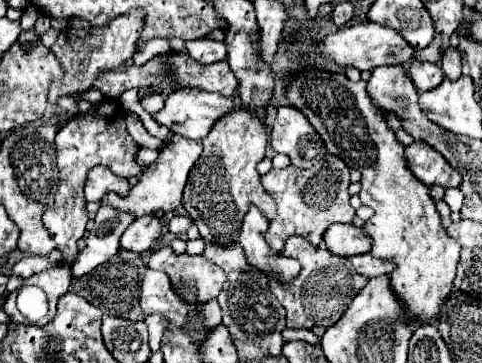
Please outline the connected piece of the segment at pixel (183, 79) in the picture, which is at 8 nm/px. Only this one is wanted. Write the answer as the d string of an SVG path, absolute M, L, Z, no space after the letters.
M159 54L155 58L151 58L147 64L143 66L127 66L127 68L117 68L117 70L107 70L101 72L95 78L93 88L101 90L105 96L109 98L119 98L125 90L129 88L163 88L163 90L181 90L181 88L199 88L199 90L207 90L207 92L219 92L227 98L233 98L237 94L237 80L227 64L227 60L215 62L215 64L199 64L197 60L191 60L191 56L187 54Z

